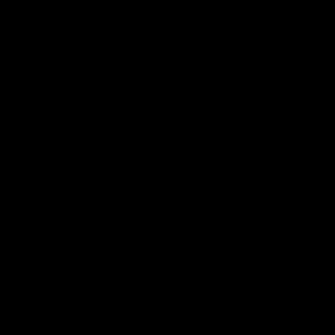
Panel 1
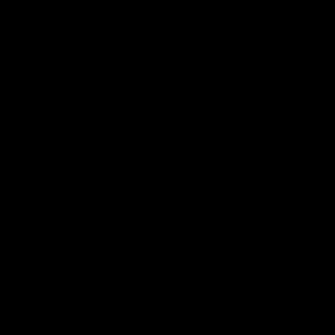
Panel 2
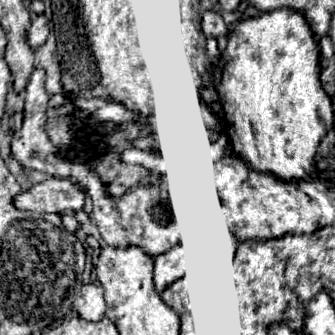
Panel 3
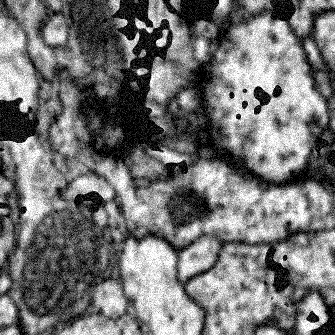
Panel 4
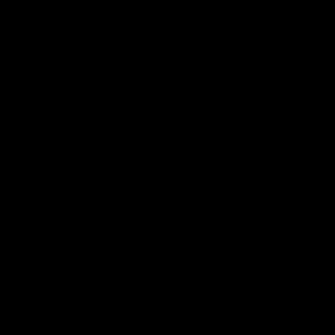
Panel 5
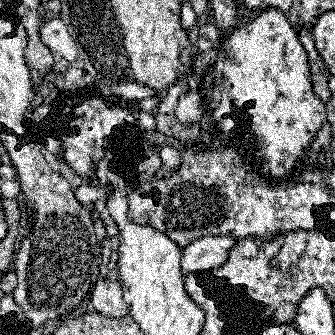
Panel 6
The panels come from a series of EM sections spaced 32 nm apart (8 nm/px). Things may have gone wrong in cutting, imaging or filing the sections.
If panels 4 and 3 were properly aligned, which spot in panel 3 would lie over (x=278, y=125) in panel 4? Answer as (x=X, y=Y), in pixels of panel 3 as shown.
(x=282, y=124)

